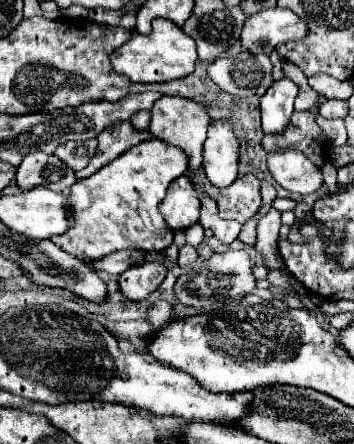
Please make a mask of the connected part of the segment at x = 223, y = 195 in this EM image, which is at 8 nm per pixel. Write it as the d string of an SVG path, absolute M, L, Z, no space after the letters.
M198 172L194 176L194 182L220 204L220 218L238 220L240 224L244 224L262 204L260 182L256 176L242 176L234 180L228 188L216 188L204 178L202 172Z

